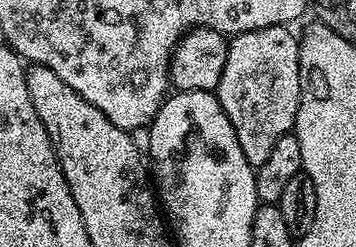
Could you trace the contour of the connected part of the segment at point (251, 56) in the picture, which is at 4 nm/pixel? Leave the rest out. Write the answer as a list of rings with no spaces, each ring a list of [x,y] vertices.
[[[275,25],[274,27],[258,27],[258,31],[246,31],[237,33],[228,42],[226,51],[226,67],[222,67],[222,79],[218,79],[218,87],[214,90],[218,103],[222,103],[222,111],[226,111],[226,119],[234,127],[234,135],[238,135],[238,143],[242,143],[242,155],[246,155],[246,163],[253,167],[266,163],[266,158],[274,148],[274,143],[282,139],[282,135],[293,132],[296,128],[296,116],[298,115],[298,103],[300,102],[300,39],[299,36],[287,25]]]

